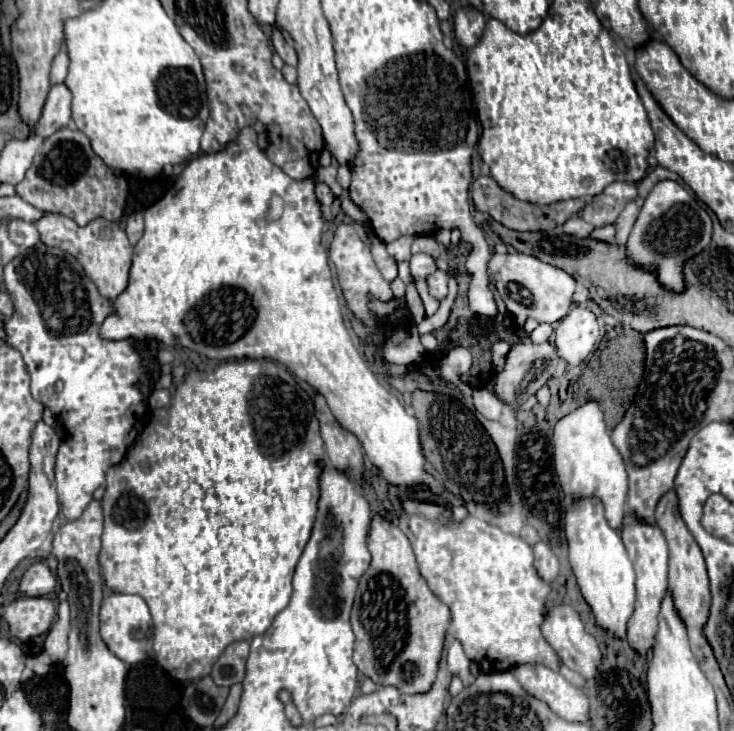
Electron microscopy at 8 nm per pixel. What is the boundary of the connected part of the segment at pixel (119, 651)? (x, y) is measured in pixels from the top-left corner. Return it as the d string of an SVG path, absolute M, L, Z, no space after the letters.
M113 592L103 600L101 606L101 636L109 650L121 658L125 664L139 664L147 658L153 648L153 632L151 632L151 614L147 602L137 594L121 594Z

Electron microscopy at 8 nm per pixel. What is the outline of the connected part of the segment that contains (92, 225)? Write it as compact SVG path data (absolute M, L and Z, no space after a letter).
M45 212L37 222L35 222L41 242L53 248L61 248L75 256L79 264L85 268L85 274L93 284L99 288L101 296L107 300L115 300L125 288L127 288L127 278L129 278L129 268L131 268L131 254L133 246L127 240L125 230L119 228L117 222L105 220L105 218L95 218L87 226L79 226L71 218L63 214L53 214Z

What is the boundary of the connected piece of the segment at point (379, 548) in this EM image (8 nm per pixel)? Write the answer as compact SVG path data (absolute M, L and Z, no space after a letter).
M375 514L371 522L369 552L373 560L369 570L359 580L359 588L351 612L351 626L357 638L353 662L365 676L369 676L379 686L397 686L405 694L427 692L435 682L435 674L443 650L443 638L451 620L449 608L429 590L425 578L417 568L415 554L407 536L395 524L385 520L381 514Z

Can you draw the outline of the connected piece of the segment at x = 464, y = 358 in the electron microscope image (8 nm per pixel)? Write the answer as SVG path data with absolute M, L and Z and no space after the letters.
M455 346L447 352L447 356L441 360L441 376L447 382L453 382L461 388L463 394L469 394L471 390L463 384L463 376L469 372L471 368L471 352L467 348Z

